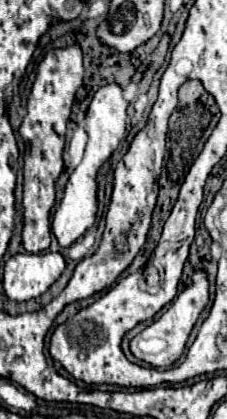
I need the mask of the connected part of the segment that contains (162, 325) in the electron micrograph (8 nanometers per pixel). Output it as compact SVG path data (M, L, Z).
M197 271L193 275L193 285L187 287L183 293L179 293L173 301L171 301L171 307L153 323L149 325L147 329L143 329L139 335L133 337L131 341L131 353L149 363L151 367L171 367L185 351L185 343L201 315L201 311L205 309L209 301L209 283L207 283L207 277L203 271Z

